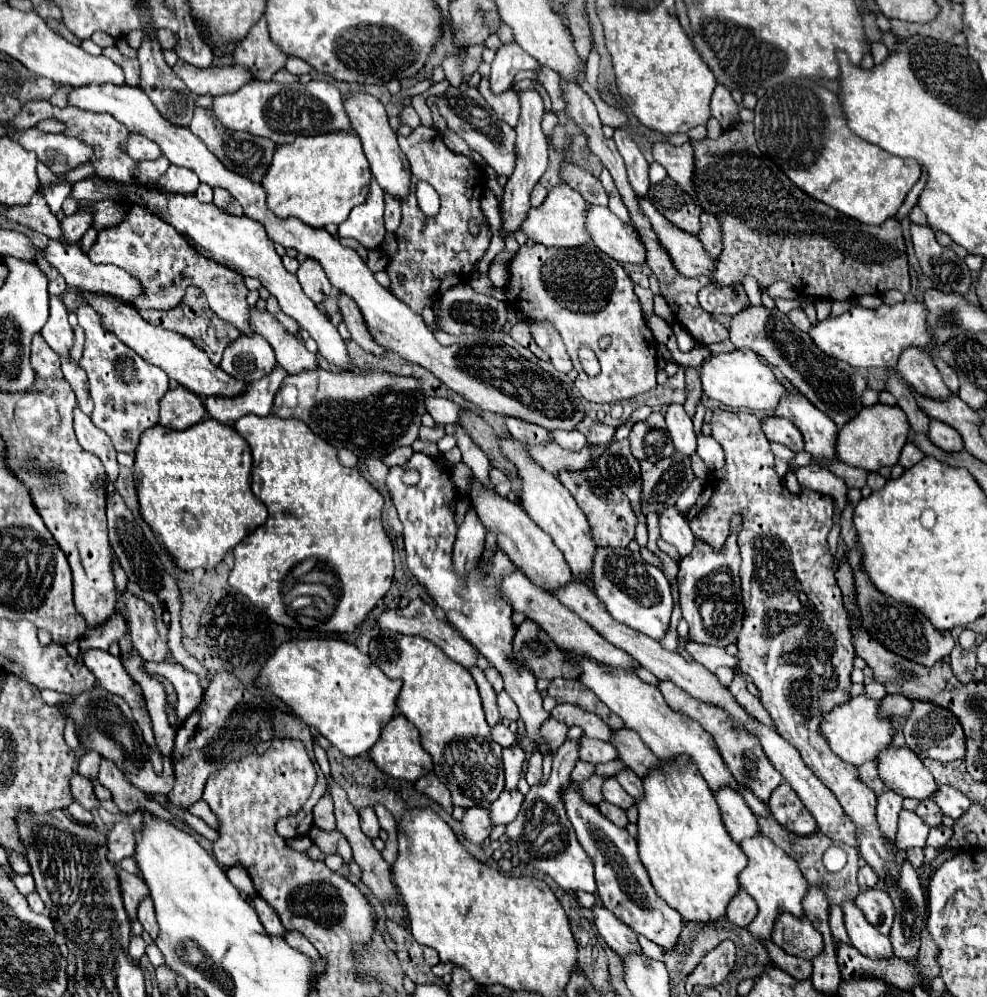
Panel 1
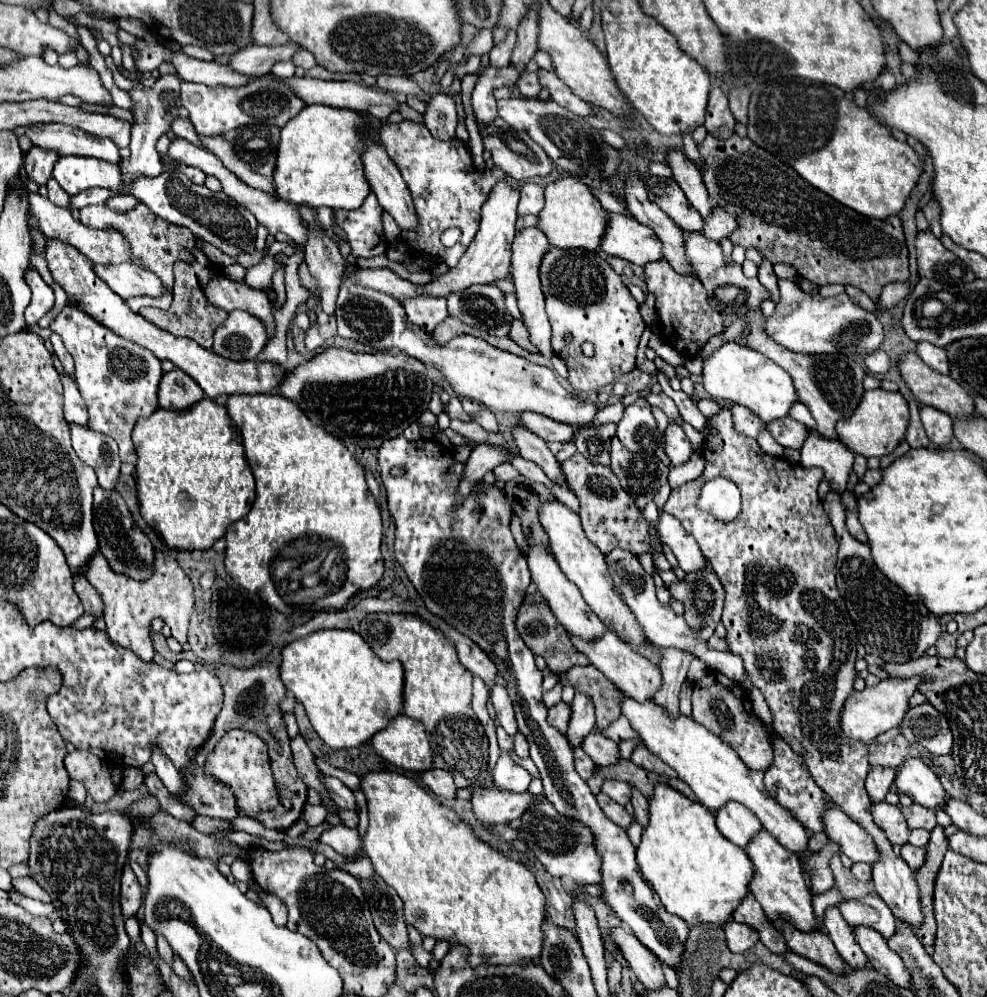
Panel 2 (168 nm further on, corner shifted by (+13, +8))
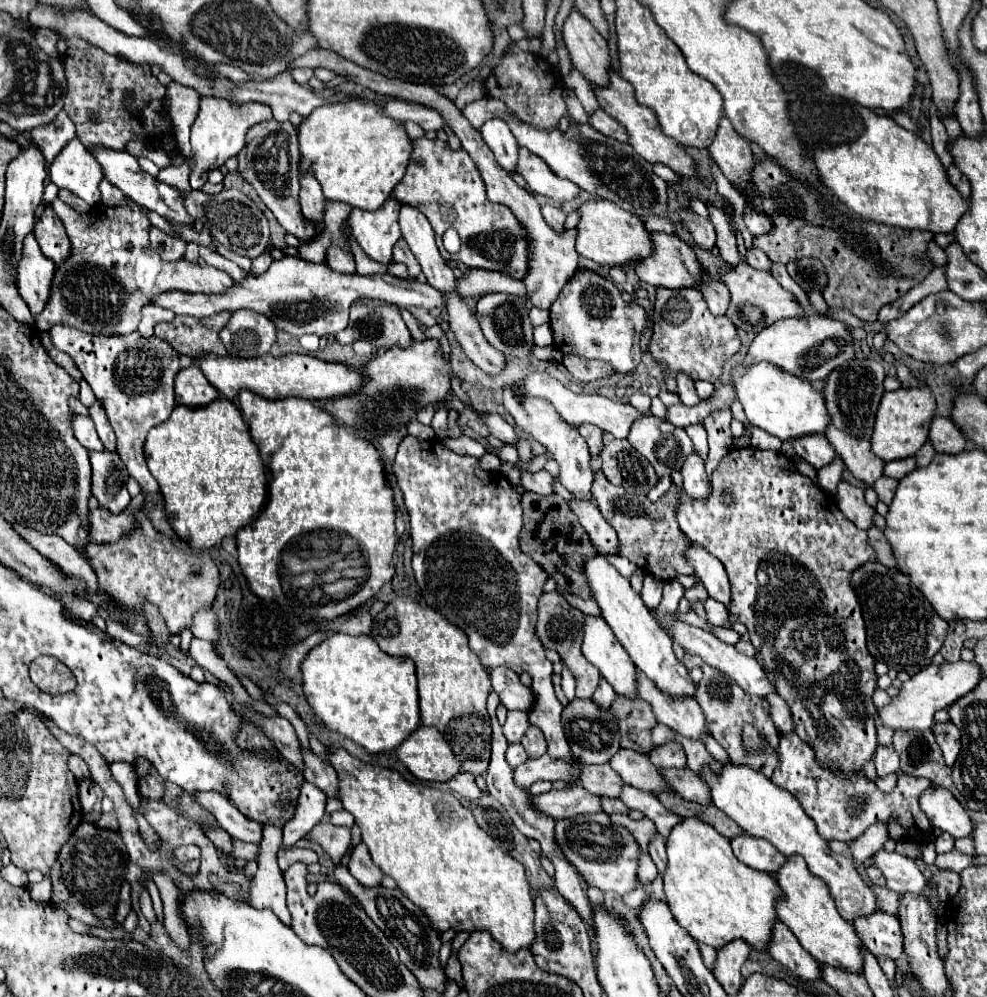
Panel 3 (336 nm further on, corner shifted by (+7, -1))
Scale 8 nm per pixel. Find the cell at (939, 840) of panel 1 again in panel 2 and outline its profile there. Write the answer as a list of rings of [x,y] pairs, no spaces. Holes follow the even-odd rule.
[[[910,830],[910,836],[908,836],[910,844],[926,846],[928,840],[930,840],[930,832],[926,832],[926,830]]]

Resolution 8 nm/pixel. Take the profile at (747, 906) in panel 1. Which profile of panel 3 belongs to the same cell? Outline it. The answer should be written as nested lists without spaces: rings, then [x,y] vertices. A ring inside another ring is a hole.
[[[780,921],[774,923],[772,937],[770,937],[766,951],[786,969],[796,973],[798,977],[806,981],[820,979],[818,961],[800,945],[800,941],[794,937],[794,933],[784,923]]]

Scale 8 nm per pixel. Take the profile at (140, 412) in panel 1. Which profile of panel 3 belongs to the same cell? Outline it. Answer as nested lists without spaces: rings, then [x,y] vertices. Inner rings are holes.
[[[54,325],[50,329],[52,343],[68,353],[82,377],[92,387],[96,399],[102,403],[108,421],[116,433],[116,451],[124,461],[128,473],[140,483],[144,493],[156,493],[158,481],[146,467],[144,461],[144,439],[146,433],[164,423],[174,403],[174,377],[180,371],[178,353],[158,337],[142,337],[138,331],[130,335],[90,335],[66,325]]]

